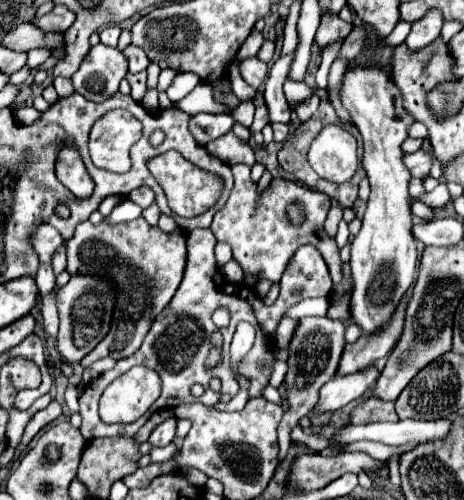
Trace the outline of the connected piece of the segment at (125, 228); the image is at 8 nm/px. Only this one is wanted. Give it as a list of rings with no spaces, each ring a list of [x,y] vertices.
[[[143,217],[119,225],[109,225],[107,221],[93,225],[91,221],[83,221],[77,225],[71,241],[65,241],[65,247],[69,275],[101,275],[113,283],[115,289],[111,329],[81,365],[89,367],[101,357],[111,357],[115,361],[131,357],[141,347],[153,319],[169,305],[181,285],[187,265],[187,231],[177,227],[171,233],[163,233],[157,231],[157,227],[151,227]]]

